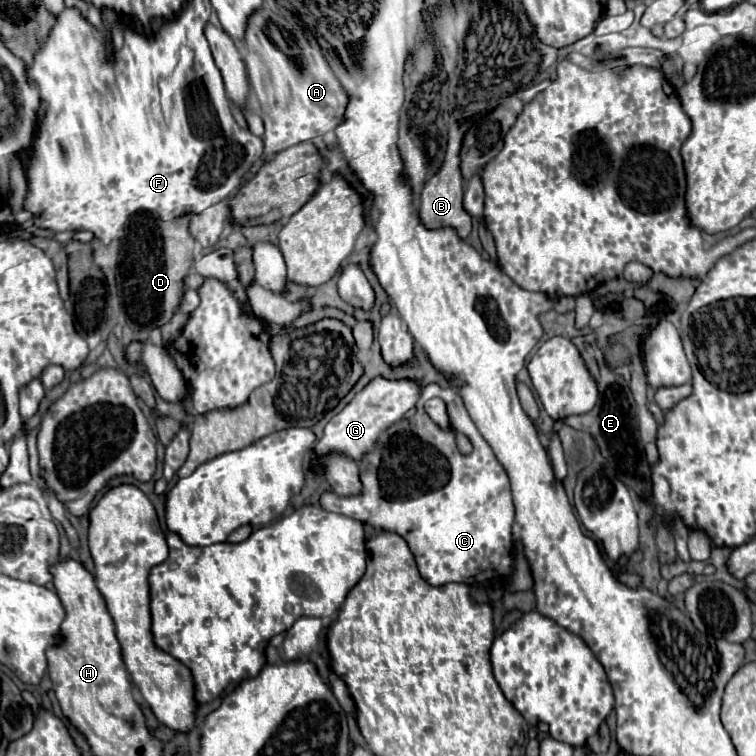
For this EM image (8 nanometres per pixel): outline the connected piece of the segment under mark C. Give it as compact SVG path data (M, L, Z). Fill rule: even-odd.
M428 385L416 403L416 409L418 411L412 417L412 425L410 421L402 419L394 427L396 433L388 437L388 441L378 441L376 449L372 453L366 453L364 459L360 461L360 479L364 485L362 495L340 497L336 493L324 493L320 497L322 507L326 511L354 517L362 523L372 525L374 529L384 529L402 535L416 557L420 575L430 585L444 585L450 581L460 581L466 585L476 585L476 583L486 585L492 581L506 579L506 575L512 571L512 521L514 521L514 503L512 503L508 475L494 457L490 445L484 441L484 437L468 417L456 387L442 389L438 385ZM432 397L440 397L446 401L452 423L450 431L442 431L424 413L424 403ZM456 431L464 433L474 445L474 451L470 455L462 455L458 451L454 439Z

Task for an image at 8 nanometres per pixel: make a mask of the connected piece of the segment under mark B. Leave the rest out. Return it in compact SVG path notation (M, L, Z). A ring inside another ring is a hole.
M464 131L448 135L448 149L446 149L446 159L440 167L440 171L430 177L424 185L424 191L420 195L420 217L422 223L430 229L438 227L454 227L462 239L466 239L472 231L472 217L464 213L464 177L460 173L460 145L464 139Z

